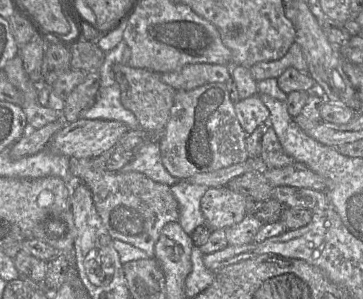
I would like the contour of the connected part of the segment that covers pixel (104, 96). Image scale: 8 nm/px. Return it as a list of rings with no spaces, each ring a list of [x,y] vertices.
[[[117,83],[100,87],[94,104],[82,111],[80,118],[114,120],[126,124],[130,130],[140,128],[135,115],[122,105]]]

